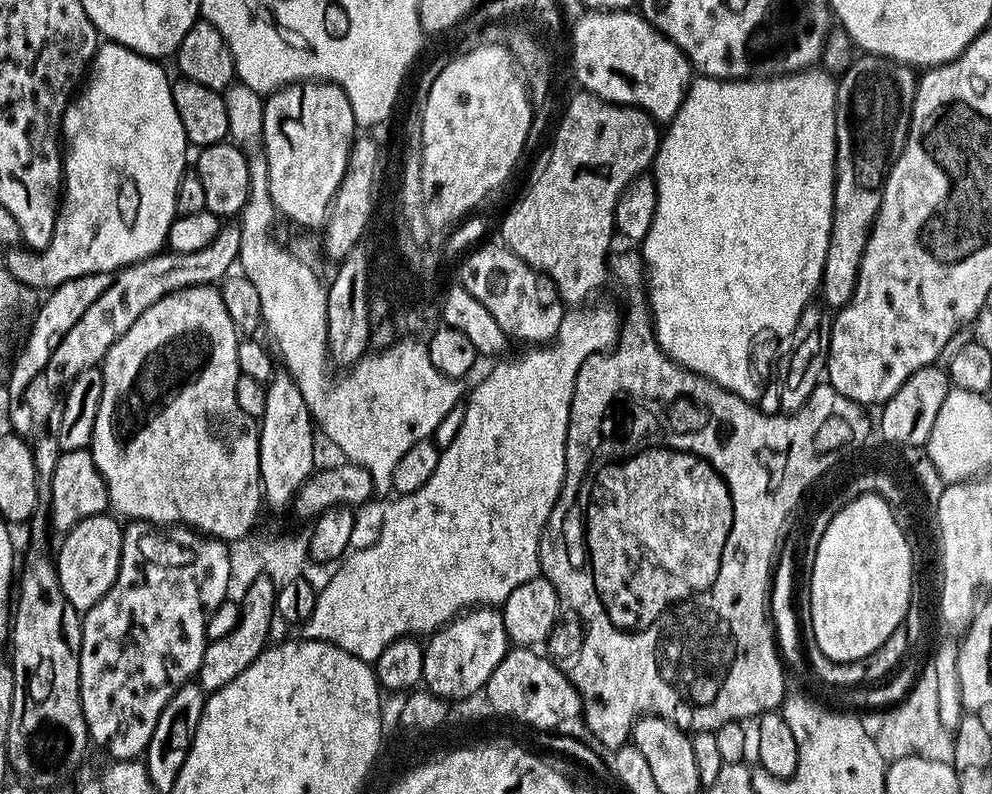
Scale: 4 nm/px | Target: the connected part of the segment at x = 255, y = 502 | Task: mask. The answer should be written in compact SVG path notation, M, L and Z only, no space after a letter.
M211 284L195 285L192 288L180 289L177 292L172 292L168 296L164 296L160 301L154 302L149 309L147 309L138 318L136 322L123 336L115 337L115 340L108 347L108 352L104 356L102 361L102 371L104 374L104 386L102 388L102 402L98 406L98 418L94 422L94 434L92 435L92 442L90 445L90 451L94 462L98 466L98 470L102 474L102 478L106 482L108 487L108 502L111 511L115 513L117 517L125 518L132 522L147 522L150 524L158 524L161 526L183 526L188 530L195 530L197 533L203 534L213 540L222 540L229 542L231 540L238 540L249 535L248 532L256 524L256 515L259 514L260 508L262 509L262 489L260 487L260 463L258 462L258 446L260 445L260 426L257 420L250 418L250 414L242 414L242 406L238 406L238 378L240 377L240 367L238 366L238 350L236 349L238 343L238 331L234 322L230 318L230 314L227 313L226 305L223 301L223 294L219 287Z

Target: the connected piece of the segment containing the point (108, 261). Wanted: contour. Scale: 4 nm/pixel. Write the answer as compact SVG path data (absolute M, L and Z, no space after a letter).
M104 42L97 47L96 54L92 57L90 75L87 77L87 80L89 79L88 85L86 85L87 80L83 85L83 88L85 87L84 93L82 93L82 88L79 95L64 109L64 119L62 121L62 136L66 141L66 151L62 156L64 178L62 181L62 199L58 205L56 214L54 238L50 242L50 246L43 249L39 254L28 254L32 256L24 256L25 249L16 246L9 251L12 253L6 256L8 270L19 284L27 286L28 288L29 286L32 288L47 287L46 289L53 290L68 279L78 278L80 275L90 275L92 272L115 273L117 270L125 269L129 265L136 265L141 260L145 260L149 256L154 256L156 253L159 253L161 249L165 247L170 226L178 215L176 211L176 195L178 194L180 180L186 175L187 168L184 167L186 167L187 164L189 167L190 164L190 156L188 160L190 145L186 138L186 130L182 130L182 118L178 118L178 110L174 106L172 80L170 76L164 73L164 68L160 64L163 63L157 62L151 56L138 54L134 50L130 50L121 44Z

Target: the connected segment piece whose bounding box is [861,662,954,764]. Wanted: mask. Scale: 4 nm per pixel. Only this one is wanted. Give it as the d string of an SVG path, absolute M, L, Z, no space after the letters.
M933 662L926 663L903 700L903 704L888 711L880 710L861 715L866 734L873 739L874 746L877 747L878 754L885 764L897 761L911 752L930 758L931 761L952 764L953 735L942 726L941 719L938 718L937 669Z

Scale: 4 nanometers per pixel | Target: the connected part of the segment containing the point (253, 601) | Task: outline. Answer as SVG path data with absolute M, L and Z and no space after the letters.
M263 575L256 578L240 603L241 609L237 626L222 638L209 641L203 652L202 666L199 667L196 675L197 683L205 693L216 692L227 682L233 681L267 647L270 626L276 616L277 591L278 587L270 577Z

